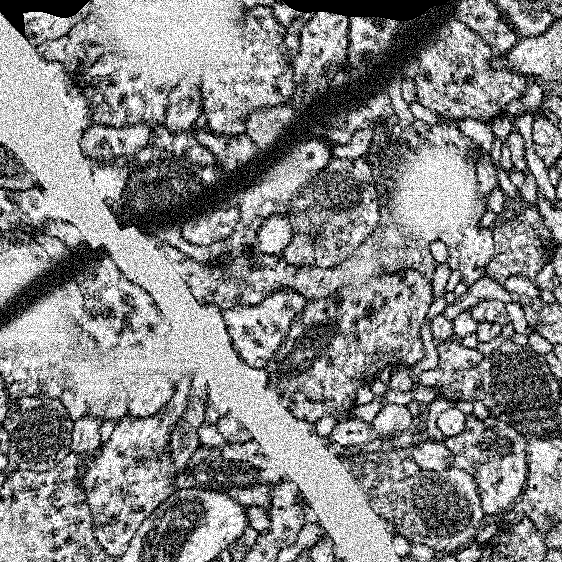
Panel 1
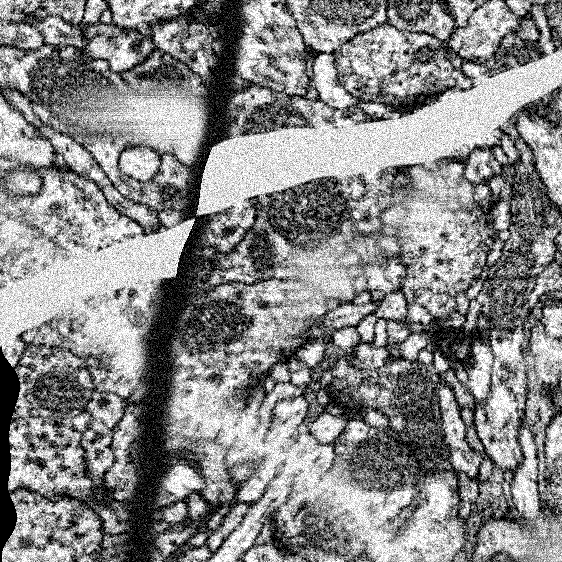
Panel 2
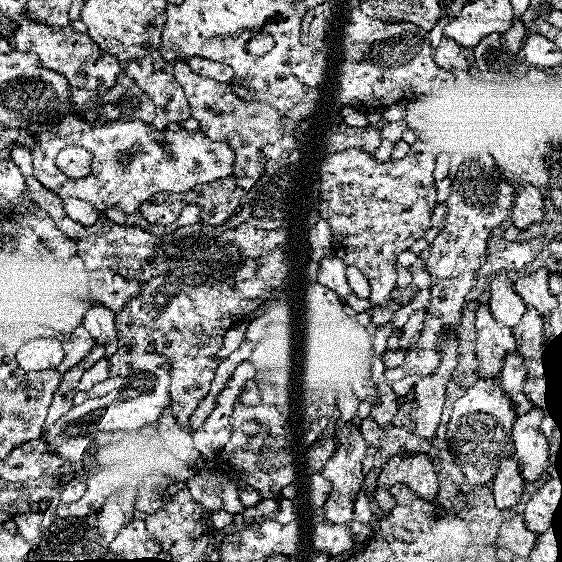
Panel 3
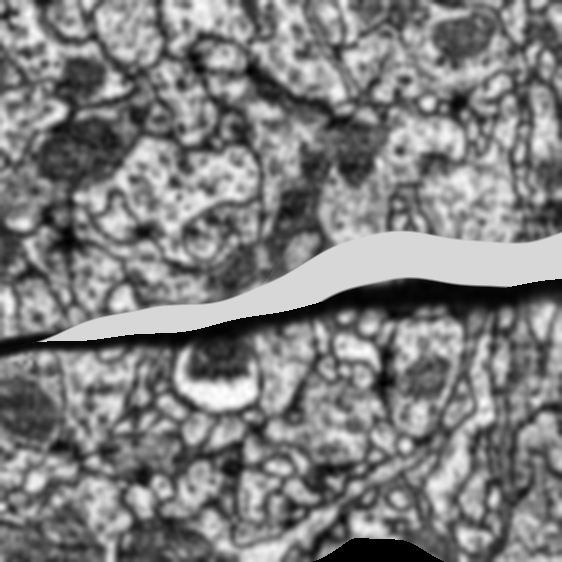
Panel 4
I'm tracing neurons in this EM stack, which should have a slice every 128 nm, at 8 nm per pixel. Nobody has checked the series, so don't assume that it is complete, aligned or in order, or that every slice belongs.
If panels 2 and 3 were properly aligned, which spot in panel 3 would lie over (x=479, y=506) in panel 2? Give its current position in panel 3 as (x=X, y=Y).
(x=383, y=441)

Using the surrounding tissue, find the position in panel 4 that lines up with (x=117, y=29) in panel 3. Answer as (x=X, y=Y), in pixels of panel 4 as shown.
(x=130, y=34)

